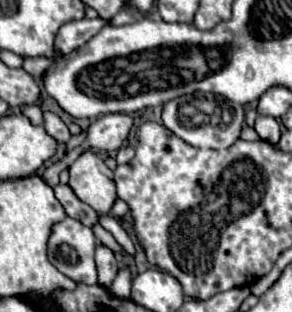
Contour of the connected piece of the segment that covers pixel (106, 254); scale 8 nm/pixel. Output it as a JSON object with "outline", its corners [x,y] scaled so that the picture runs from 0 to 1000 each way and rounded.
{"outline":[[[336,776],[336,788],[329,788],[329,859],[336,859],[342,917],[377,923],[377,904],[397,891],[404,846],[397,846],[390,808],[384,808],[377,795],[363,795],[356,782],[342,782],[342,776]]]}

